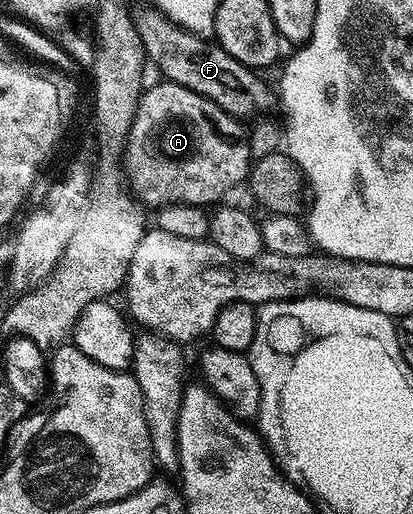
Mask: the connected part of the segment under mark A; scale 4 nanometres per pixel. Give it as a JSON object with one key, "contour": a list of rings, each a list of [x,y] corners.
{"contour":[[[166,80],[159,81],[158,86],[153,86],[142,93],[138,100],[138,110],[135,112],[134,123],[131,124],[129,139],[126,140],[124,163],[127,173],[127,182],[131,187],[132,193],[136,195],[141,202],[148,204],[150,207],[156,208],[165,205],[167,202],[190,202],[196,206],[206,208],[212,207],[212,202],[217,202],[224,196],[228,190],[233,190],[237,185],[244,183],[248,179],[251,167],[251,155],[249,153],[249,139],[247,137],[246,127],[241,127],[242,124],[236,117],[230,115],[223,108],[217,107],[211,100],[204,98],[202,95],[197,95],[193,91],[189,91],[185,87],[181,87],[177,83]]]}

